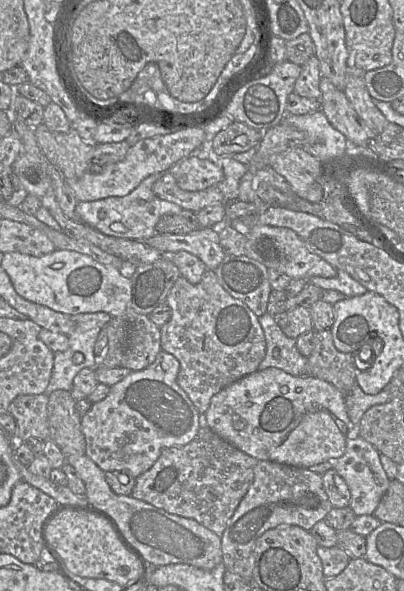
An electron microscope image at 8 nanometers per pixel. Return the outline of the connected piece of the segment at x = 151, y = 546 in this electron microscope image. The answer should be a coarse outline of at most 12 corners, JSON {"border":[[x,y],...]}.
{"border":[[87,455],[66,456],[88,504],[151,567],[223,562],[222,537],[194,519],[118,495]]}

